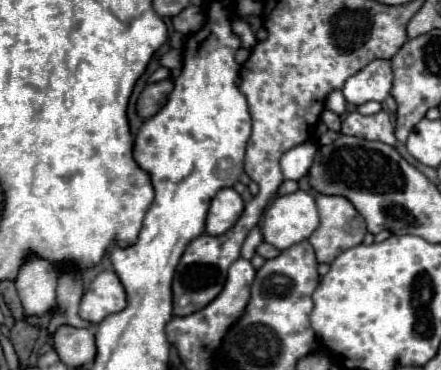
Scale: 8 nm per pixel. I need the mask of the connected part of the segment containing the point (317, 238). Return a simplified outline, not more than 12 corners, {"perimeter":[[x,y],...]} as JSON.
{"perimeter":[[317,195],[321,225],[309,237],[331,263],[367,233],[365,219],[339,195]]}

